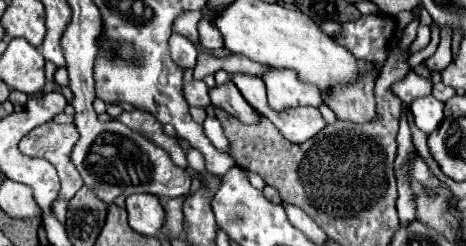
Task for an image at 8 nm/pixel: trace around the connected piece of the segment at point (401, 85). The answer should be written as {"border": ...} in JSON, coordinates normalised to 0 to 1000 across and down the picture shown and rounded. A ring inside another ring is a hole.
{"border":[[[876,301],[858,333],[845,333],[837,366],[863,407],[863,439],[880,439],[884,407],[918,390],[927,374],[927,333],[923,325],[901,325],[893,301]]]}

